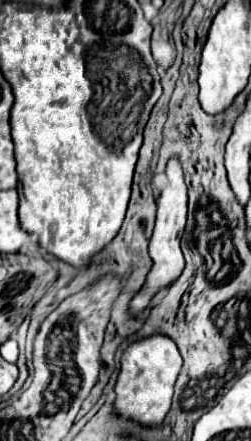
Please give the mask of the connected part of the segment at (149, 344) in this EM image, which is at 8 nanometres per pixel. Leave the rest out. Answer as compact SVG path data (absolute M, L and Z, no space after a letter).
M156 333L128 343L128 347L122 351L120 357L120 373L116 381L116 401L114 401L116 413L128 419L136 419L144 425L160 425L170 409L174 383L178 379L180 367L182 357L178 353L178 347L166 335Z

